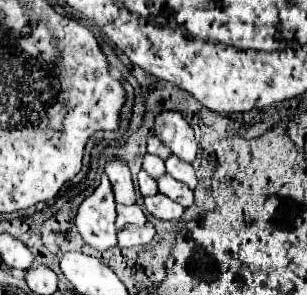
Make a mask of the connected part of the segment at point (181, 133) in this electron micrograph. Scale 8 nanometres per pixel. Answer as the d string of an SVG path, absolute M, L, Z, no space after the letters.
M167 111L161 113L155 119L155 135L159 137L161 143L165 143L173 155L177 155L181 161L185 163L193 163L195 161L195 153L197 153L197 143L193 137L193 129L191 125L183 119L181 113L177 111Z

